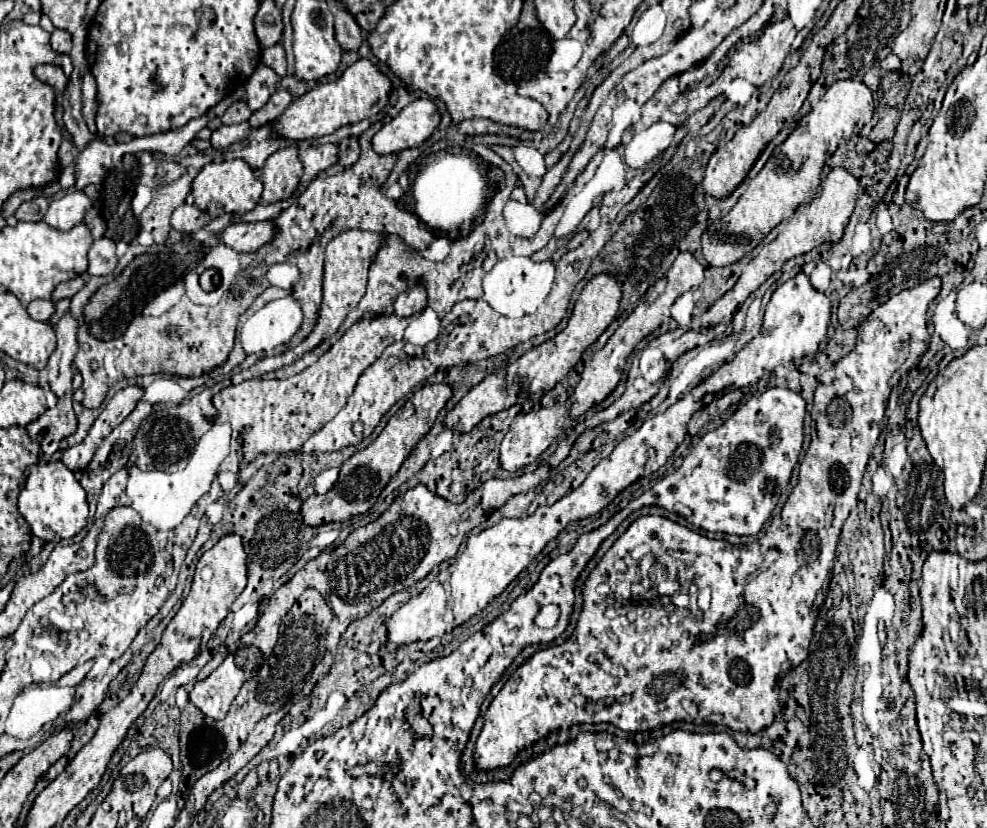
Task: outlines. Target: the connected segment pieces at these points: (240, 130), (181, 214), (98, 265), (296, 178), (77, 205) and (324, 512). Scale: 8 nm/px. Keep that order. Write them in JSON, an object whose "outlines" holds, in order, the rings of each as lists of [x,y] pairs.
{"outlines":[[[[244,121],[244,123],[234,123],[234,125],[222,125],[220,129],[216,129],[210,137],[212,141],[212,147],[214,149],[224,149],[232,143],[238,143],[242,141],[246,135],[250,133],[250,123]]],[[[184,203],[172,213],[172,227],[184,235],[192,235],[196,229],[202,229],[210,223],[210,215],[198,209],[194,203]]],[[[94,239],[88,251],[88,275],[110,275],[116,269],[116,245],[112,239]]],[[[296,145],[278,149],[274,155],[270,155],[266,159],[266,165],[262,169],[262,183],[264,183],[264,193],[262,193],[262,201],[266,203],[278,203],[288,199],[302,177],[302,163],[298,159],[298,151]]],[[[74,191],[64,195],[62,199],[54,199],[48,205],[48,211],[42,221],[58,231],[70,231],[74,225],[84,221],[84,215],[90,207],[92,201],[84,195],[84,191]]],[[[436,383],[436,385],[424,385],[418,389],[406,403],[404,407],[388,421],[384,431],[370,443],[366,449],[356,451],[340,469],[340,477],[334,485],[332,491],[326,495],[310,495],[304,505],[302,505],[302,515],[306,525],[322,525],[322,523],[332,523],[332,521],[348,521],[354,515],[366,513],[376,499],[380,497],[382,489],[390,483],[390,479],[398,473],[402,463],[410,457],[414,447],[418,445],[420,439],[428,435],[432,429],[440,409],[448,403],[452,397],[452,387],[446,383]]]]}

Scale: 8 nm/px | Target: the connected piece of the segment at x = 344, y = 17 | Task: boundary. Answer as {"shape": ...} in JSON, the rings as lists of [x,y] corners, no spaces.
{"shape":[[[346,9],[338,11],[338,15],[334,19],[334,27],[336,27],[336,39],[342,47],[342,51],[358,51],[360,49],[360,45],[364,41],[362,29],[358,27],[354,17]]]}

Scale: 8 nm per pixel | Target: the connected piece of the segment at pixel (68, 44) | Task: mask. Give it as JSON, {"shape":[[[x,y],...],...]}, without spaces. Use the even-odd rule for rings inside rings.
{"shape":[[[54,29],[52,47],[56,53],[68,53],[72,49],[72,35],[64,29]]]}

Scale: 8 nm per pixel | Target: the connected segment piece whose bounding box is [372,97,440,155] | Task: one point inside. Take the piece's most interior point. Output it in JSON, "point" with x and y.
{"point":[414,124]}

